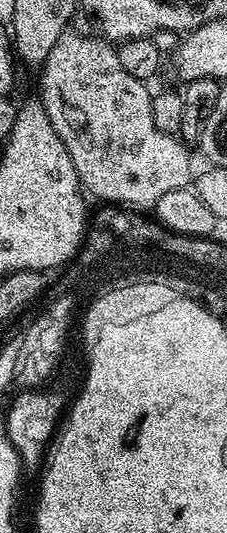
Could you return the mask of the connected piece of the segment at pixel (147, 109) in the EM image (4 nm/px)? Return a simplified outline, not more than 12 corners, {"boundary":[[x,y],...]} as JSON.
{"boundary":[[68,29],[38,98],[81,188],[148,213],[189,186],[149,84]]}

